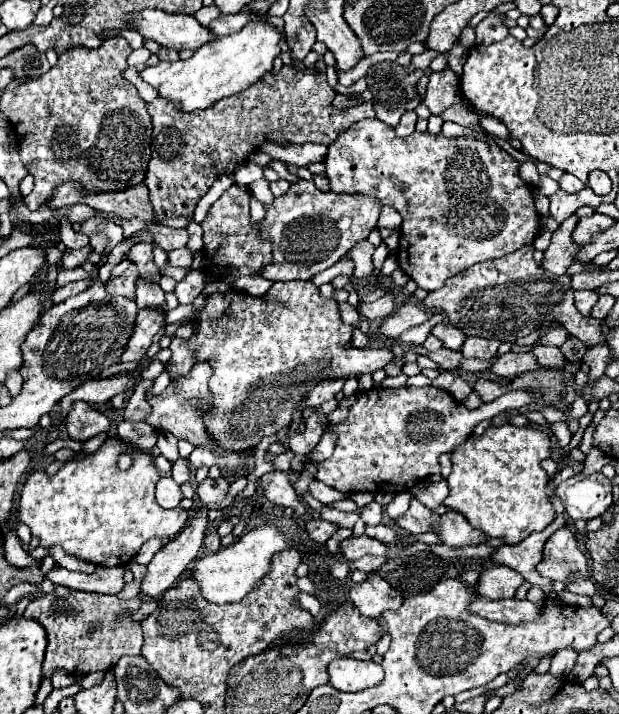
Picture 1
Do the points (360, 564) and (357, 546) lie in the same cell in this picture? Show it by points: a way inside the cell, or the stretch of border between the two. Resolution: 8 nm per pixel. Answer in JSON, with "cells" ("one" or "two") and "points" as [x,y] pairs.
{"cells":"two","points":[[351,564],[356,559],[359,559],[360,557],[366,555],[385,557],[387,560]]}

